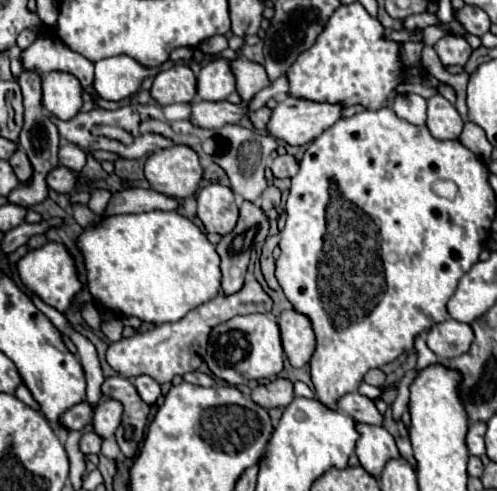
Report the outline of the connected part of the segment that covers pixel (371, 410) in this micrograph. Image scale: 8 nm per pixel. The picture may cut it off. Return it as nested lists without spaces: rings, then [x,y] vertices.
[[[360,393],[344,395],[344,399],[340,399],[340,403],[338,403],[338,409],[360,423],[368,423],[368,425],[382,425],[384,423],[384,415],[376,409],[374,401],[360,395]]]

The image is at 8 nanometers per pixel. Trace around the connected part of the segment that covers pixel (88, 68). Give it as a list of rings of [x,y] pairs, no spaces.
[[[36,39],[28,49],[20,53],[24,69],[34,69],[40,73],[66,71],[80,79],[84,93],[92,99],[100,99],[94,91],[94,63],[84,55],[74,53],[60,39]]]

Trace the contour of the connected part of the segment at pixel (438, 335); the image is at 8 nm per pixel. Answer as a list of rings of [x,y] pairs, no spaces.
[[[446,319],[442,323],[436,323],[426,337],[428,347],[440,357],[440,359],[454,359],[460,357],[470,349],[474,341],[474,331],[470,325],[460,323],[456,319]]]

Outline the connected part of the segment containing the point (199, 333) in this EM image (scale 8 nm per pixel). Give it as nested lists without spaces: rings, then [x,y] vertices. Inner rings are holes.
[[[250,279],[242,285],[240,291],[232,295],[218,295],[214,301],[208,301],[196,309],[192,309],[184,319],[176,323],[164,323],[152,327],[152,331],[136,333],[130,339],[122,339],[118,343],[112,343],[108,347],[106,359],[122,375],[136,377],[136,375],[150,375],[158,383],[172,381],[174,375],[184,375],[190,371],[196,371],[202,365],[202,357],[206,353],[206,339],[214,325],[224,323],[232,319],[232,315],[250,315],[250,313],[270,313],[272,311],[272,299],[270,295],[260,287],[256,279]]]

